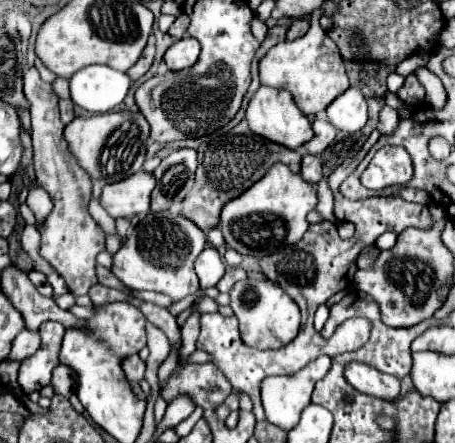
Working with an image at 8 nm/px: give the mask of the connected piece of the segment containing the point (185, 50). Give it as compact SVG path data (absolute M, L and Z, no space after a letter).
M183 37L167 49L163 59L171 71L179 71L179 69L193 67L199 57L199 51L201 51L201 43L197 43L193 37Z

